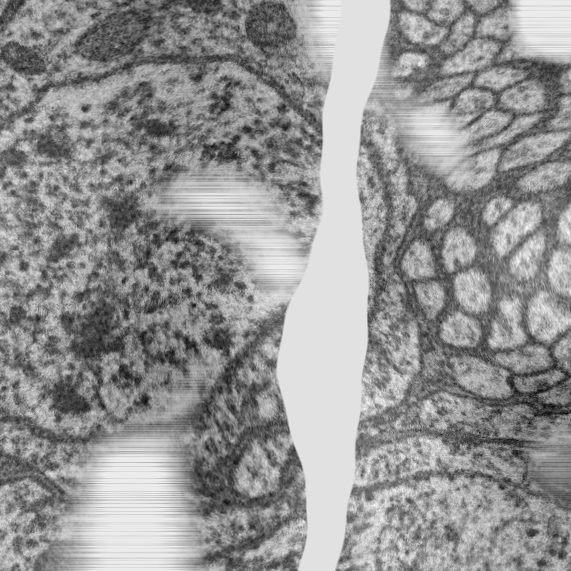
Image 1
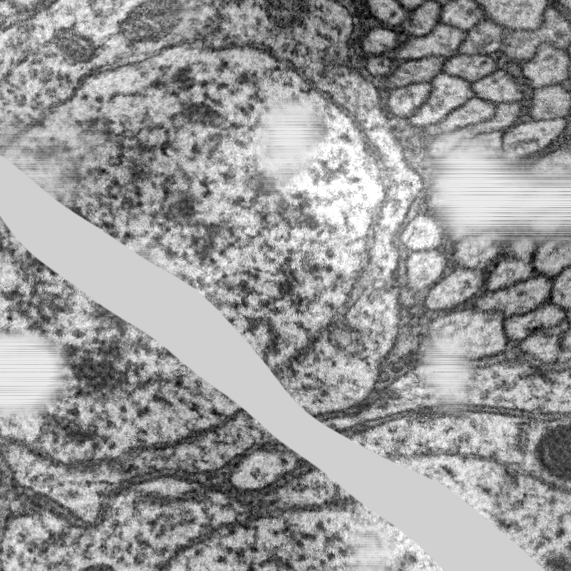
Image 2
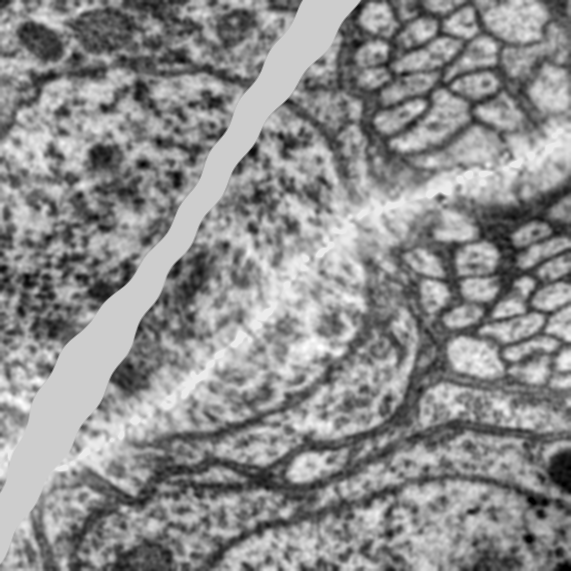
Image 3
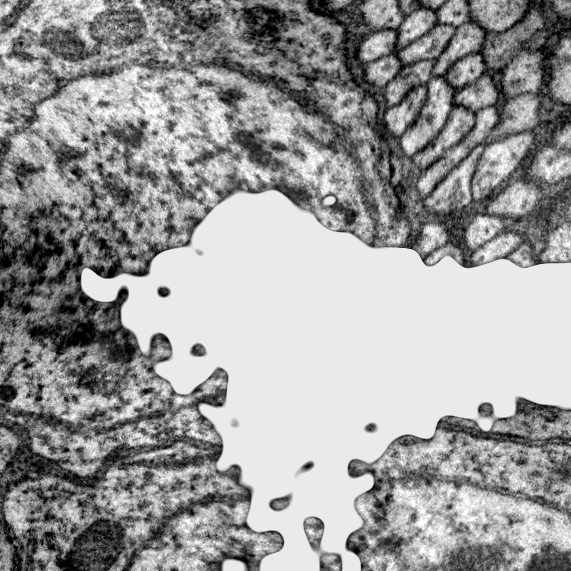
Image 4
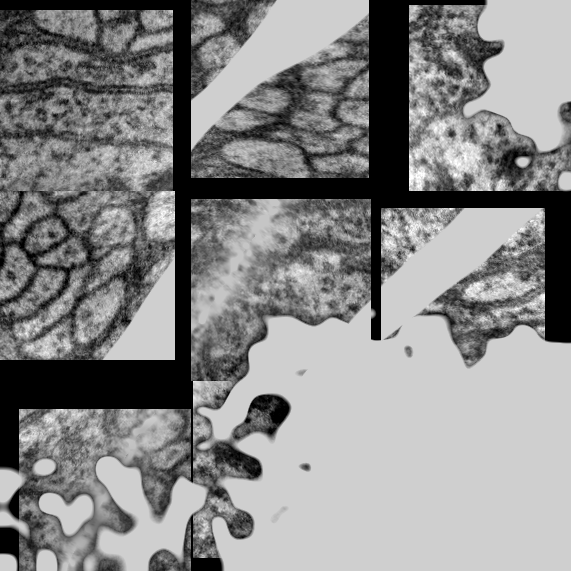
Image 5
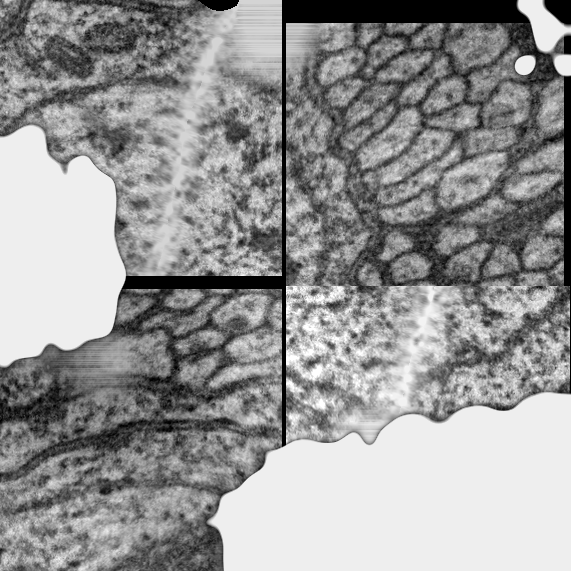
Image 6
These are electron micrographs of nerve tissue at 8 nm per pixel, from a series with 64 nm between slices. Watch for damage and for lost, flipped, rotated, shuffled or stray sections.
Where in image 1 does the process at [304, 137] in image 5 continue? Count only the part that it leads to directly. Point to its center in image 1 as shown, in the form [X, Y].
[535, 359]

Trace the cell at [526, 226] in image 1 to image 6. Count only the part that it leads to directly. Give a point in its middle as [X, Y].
[463, 267]

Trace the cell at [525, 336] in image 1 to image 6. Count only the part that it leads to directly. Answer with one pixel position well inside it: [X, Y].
[185, 294]

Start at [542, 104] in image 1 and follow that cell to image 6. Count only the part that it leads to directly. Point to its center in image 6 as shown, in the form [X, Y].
[464, 117]

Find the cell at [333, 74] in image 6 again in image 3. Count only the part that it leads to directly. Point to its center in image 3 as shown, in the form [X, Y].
[374, 52]

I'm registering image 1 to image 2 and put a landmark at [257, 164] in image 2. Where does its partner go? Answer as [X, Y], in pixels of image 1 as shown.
[203, 168]

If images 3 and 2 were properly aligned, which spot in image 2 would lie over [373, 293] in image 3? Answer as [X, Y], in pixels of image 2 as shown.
[352, 279]

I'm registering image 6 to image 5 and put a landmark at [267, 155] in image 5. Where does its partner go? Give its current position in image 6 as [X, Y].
[144, 347]

